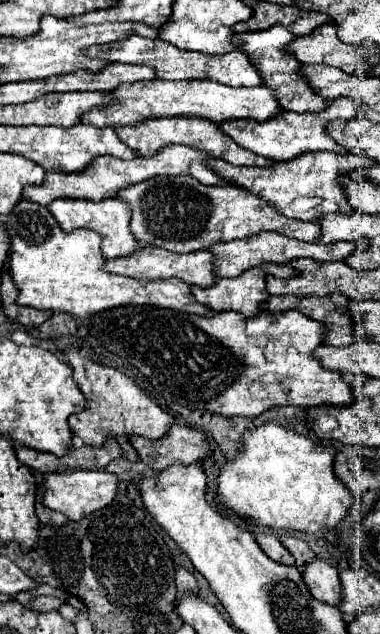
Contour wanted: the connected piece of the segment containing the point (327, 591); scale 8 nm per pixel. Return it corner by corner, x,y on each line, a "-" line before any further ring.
312,560
310,566
304,566
304,582
308,586
308,592
318,598
320,602
326,602
330,606
340,606
342,602
342,584
338,578
338,570
322,560

